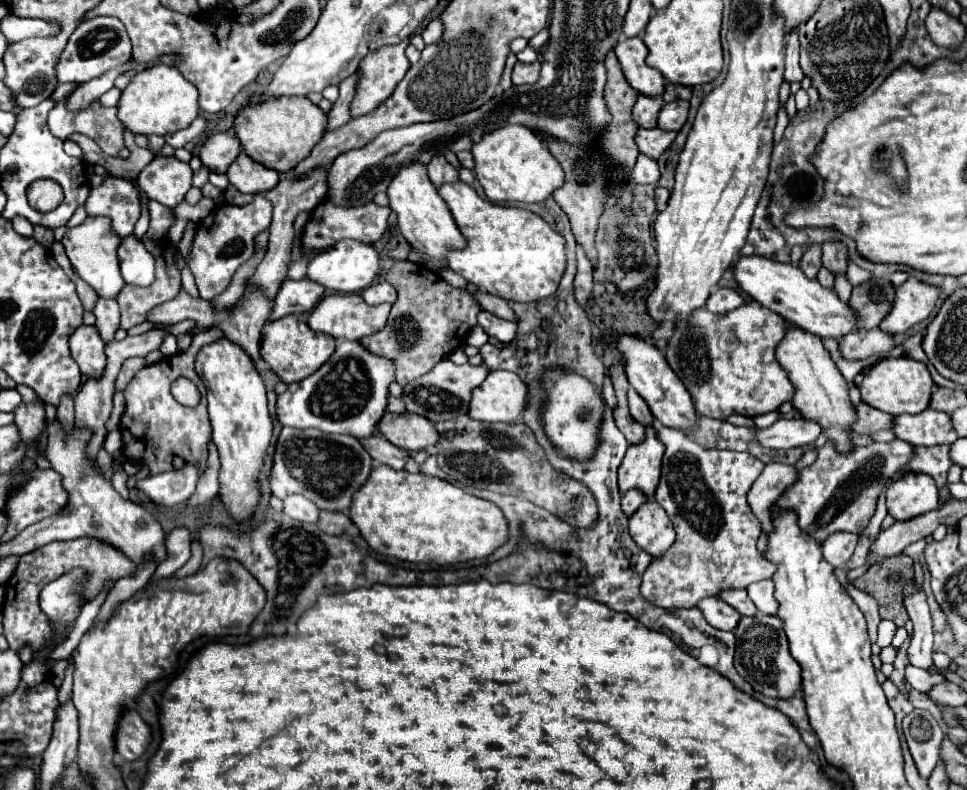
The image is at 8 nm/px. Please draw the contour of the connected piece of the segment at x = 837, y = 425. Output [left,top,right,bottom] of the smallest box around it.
[777,328,855,452]

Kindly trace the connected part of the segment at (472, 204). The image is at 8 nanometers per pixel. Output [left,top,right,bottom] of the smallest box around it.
[439,180,565,302]

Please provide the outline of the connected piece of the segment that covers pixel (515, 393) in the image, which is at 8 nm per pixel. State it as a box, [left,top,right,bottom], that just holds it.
[469,370,527,422]

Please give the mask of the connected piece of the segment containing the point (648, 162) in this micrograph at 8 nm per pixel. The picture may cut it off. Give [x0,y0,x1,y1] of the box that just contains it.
[631,154,659,184]

